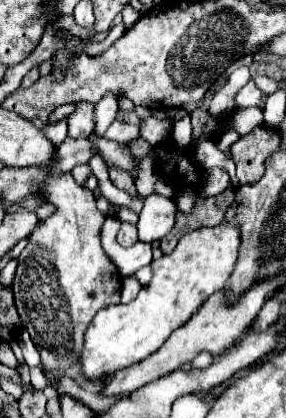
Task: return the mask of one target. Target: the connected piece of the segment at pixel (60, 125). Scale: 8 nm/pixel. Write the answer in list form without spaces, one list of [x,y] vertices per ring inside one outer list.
[[[67,118],[43,128],[46,137],[55,145],[60,145],[67,137]]]

